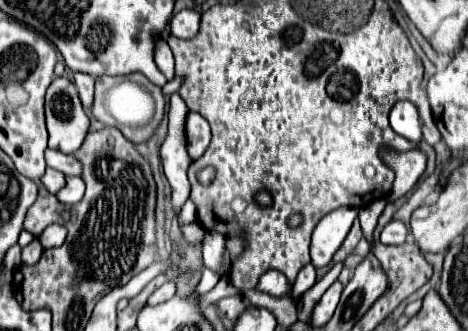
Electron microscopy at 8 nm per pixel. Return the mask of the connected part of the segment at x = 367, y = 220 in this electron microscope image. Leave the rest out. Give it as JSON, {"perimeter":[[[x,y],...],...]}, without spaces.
{"perimeter":[[[385,198],[376,199],[367,206],[359,209],[358,219],[363,230],[363,235],[369,243],[372,243],[374,240],[373,231],[386,203]]]}

